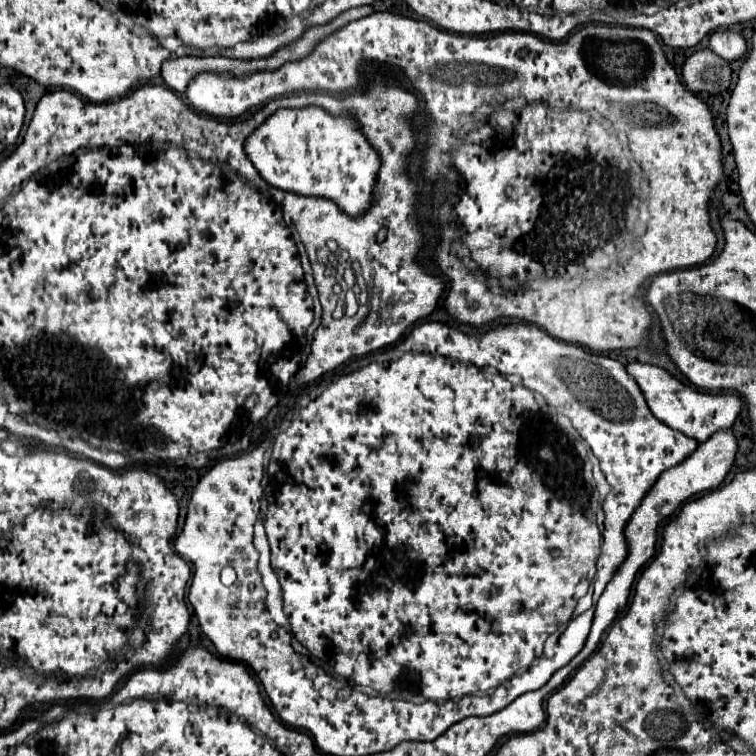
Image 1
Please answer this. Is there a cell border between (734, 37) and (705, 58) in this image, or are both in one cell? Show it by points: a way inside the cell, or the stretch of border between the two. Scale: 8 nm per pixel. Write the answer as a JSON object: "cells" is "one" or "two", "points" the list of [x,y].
{"cells":"two","points":[[708,47],[712,49],[714,53],[717,53],[717,56],[720,56],[723,60],[730,62]]}

